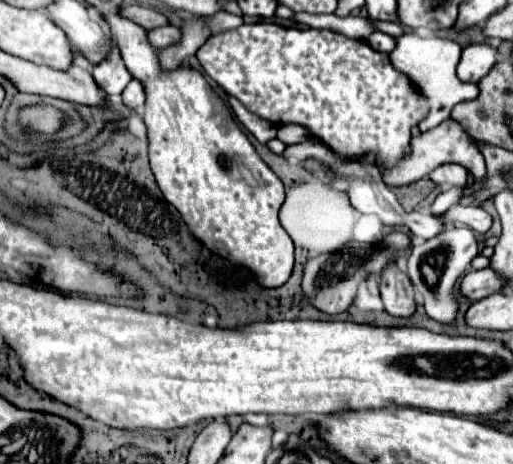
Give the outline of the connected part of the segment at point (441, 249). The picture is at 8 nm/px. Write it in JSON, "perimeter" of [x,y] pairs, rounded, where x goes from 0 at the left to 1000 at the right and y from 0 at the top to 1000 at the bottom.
{"perimeter":[[[869,494],[862,506],[807,528],[791,567],[791,588],[811,627],[811,653],[827,657],[830,679],[862,700],[881,700],[893,675],[893,649],[885,644],[885,614],[904,593],[916,563],[932,550],[932,519],[916,494]]]}

